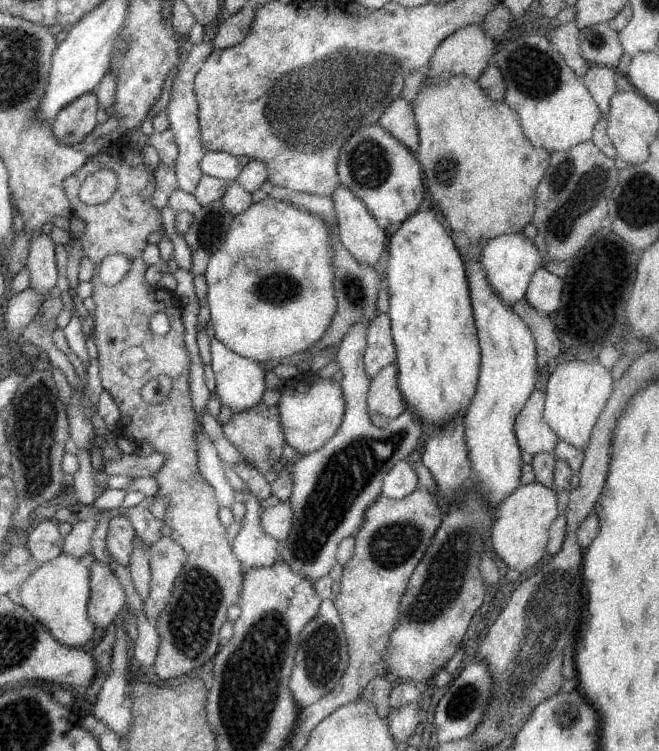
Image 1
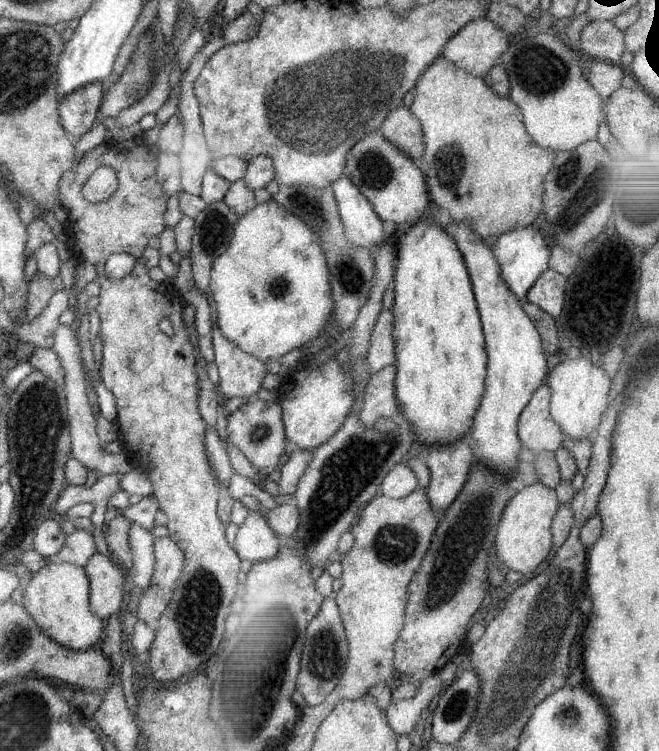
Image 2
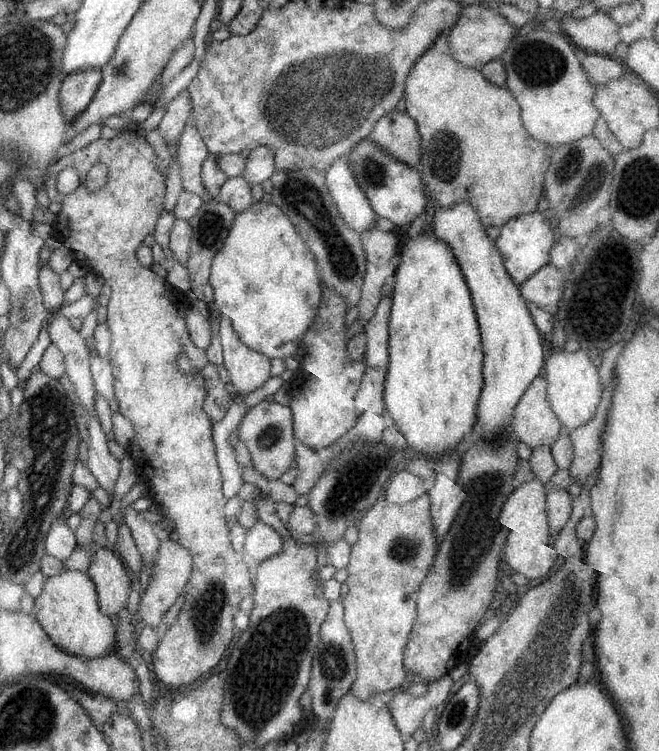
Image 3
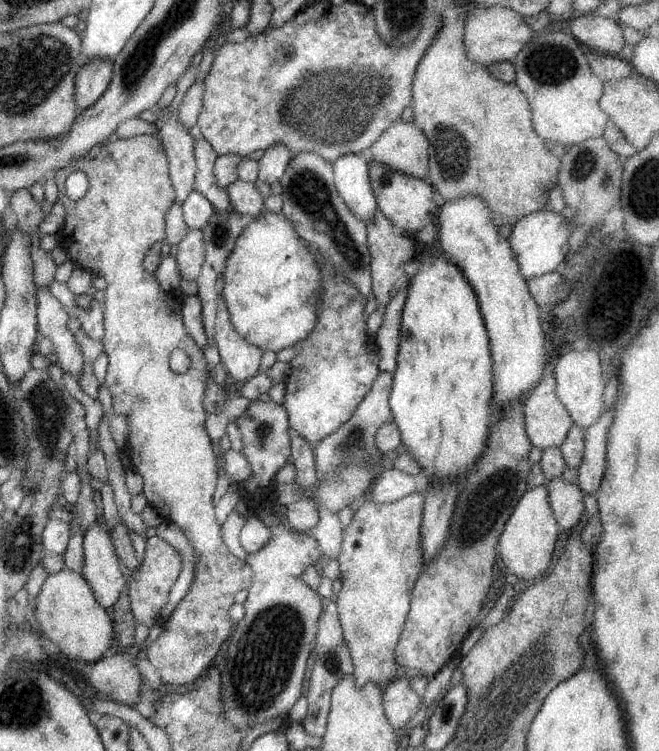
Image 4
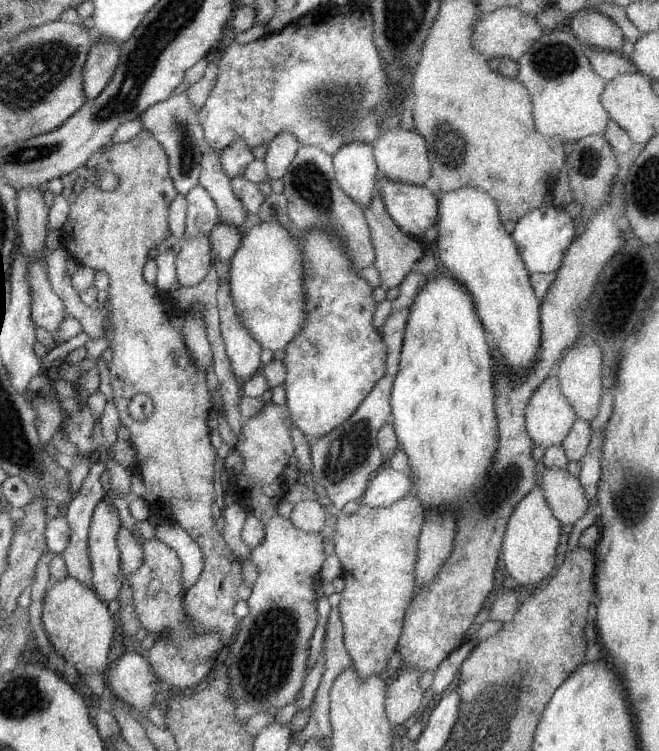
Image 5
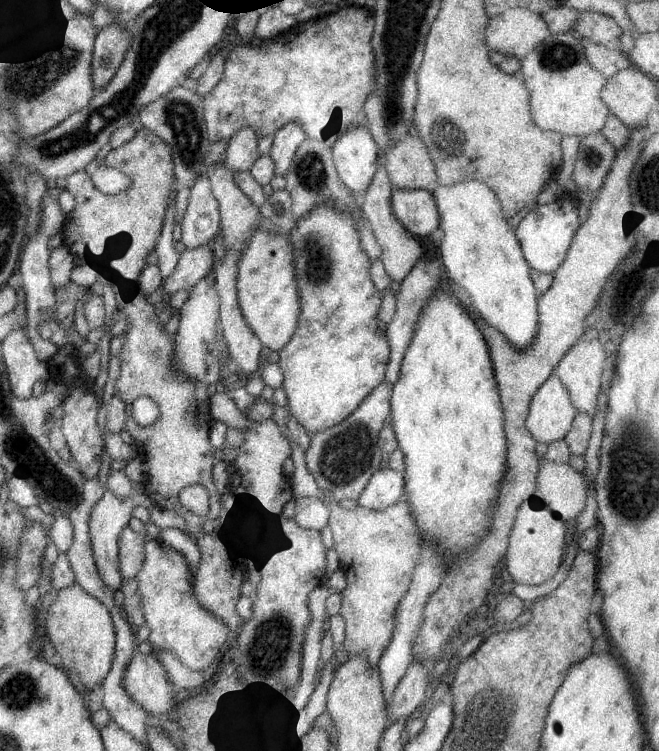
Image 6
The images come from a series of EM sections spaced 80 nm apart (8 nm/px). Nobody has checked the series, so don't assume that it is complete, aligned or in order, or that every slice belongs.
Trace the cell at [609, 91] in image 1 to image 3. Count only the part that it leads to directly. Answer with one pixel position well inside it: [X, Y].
[600, 69]

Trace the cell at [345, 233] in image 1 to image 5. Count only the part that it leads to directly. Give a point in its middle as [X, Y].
[356, 171]

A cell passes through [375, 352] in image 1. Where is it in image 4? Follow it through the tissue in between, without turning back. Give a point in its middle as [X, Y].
[387, 342]

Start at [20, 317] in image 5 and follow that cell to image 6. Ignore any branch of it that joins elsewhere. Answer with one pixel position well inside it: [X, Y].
[23, 369]

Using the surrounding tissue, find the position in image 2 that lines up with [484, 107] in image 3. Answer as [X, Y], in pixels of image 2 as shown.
[491, 111]

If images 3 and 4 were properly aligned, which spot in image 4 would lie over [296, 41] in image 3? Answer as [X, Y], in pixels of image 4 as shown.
[303, 45]

